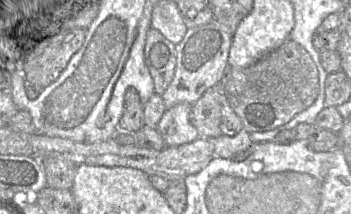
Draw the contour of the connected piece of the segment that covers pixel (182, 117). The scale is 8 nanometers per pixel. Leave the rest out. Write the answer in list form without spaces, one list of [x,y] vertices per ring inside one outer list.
[[[180,103],[164,112],[157,130],[166,146],[187,144],[200,137],[190,121],[191,106],[189,103]]]

